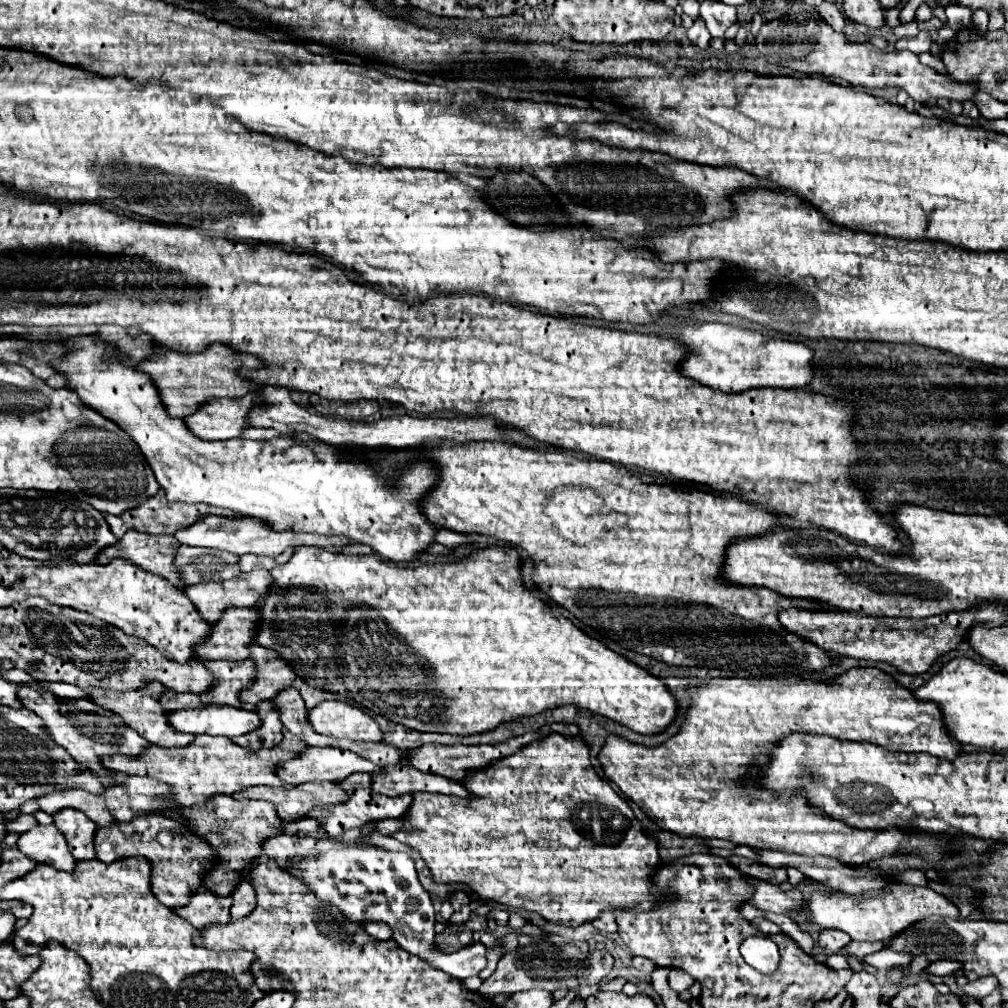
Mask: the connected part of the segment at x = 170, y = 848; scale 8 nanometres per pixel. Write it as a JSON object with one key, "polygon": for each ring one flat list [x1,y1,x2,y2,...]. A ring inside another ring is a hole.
{"polygon":[[139,813,129,823,111,823,107,827,99,827,95,833,95,855,99,861,111,863,123,857,145,857,151,863,151,891,153,895,167,907,181,907,191,897,199,883,199,871,207,867,207,859,211,859,211,849,203,839,191,835,187,827,179,825,175,819,157,813],[167,831,171,835,169,845,159,843,159,833]]}

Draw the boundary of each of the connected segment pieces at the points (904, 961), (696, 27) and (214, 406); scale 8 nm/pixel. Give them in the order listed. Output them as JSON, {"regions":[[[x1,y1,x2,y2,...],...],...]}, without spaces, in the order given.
{"regions":[[[877,951,873,955,867,955,863,963,867,965,869,971,873,969,893,969,893,967,907,967,911,961,911,955,907,953,897,953,897,951]],[[699,17,695,19,693,27,691,27,691,29,687,29,687,37,689,37,697,47,701,47,701,49,709,49,711,35,709,35,709,31,707,31,707,27,705,27,703,19,699,19]],[[253,393,239,399,211,399,193,415,185,417,185,423,191,433,201,439,239,437,245,427,245,415,255,403,259,403,259,399]]]}

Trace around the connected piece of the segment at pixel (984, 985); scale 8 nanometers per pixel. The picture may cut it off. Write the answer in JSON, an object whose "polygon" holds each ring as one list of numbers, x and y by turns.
{"polygon":[[957,977,957,985,971,997,975,997,977,1001,981,1001,983,997,987,997,991,991,995,991,999,987,999,981,995,977,983,977,983,979,975,979,969,981,967,977]]}

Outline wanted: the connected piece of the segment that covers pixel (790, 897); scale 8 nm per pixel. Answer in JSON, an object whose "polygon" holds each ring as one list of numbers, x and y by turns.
{"polygon":[[747,875,743,879,753,887,753,895,747,903,751,903,759,911,783,913,783,911,787,911,791,907,799,907,799,903,803,903,803,895,799,889,781,891,779,885,769,883,769,881,761,881,761,879,747,877]]}

